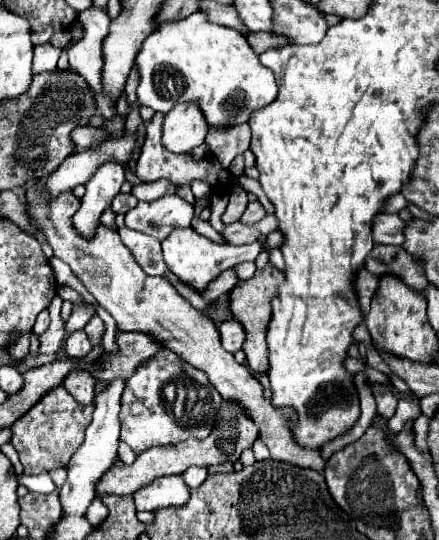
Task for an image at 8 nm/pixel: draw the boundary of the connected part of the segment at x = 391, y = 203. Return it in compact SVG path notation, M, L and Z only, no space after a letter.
M401 193L399 195L393 195L393 197L389 197L387 201L385 201L385 213L389 213L389 211L401 211L401 209L405 209L409 203L407 203L407 199L405 197L401 197Z

